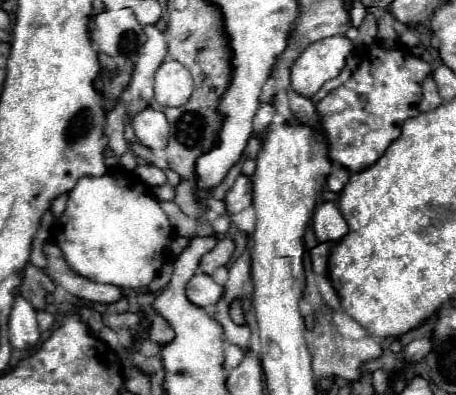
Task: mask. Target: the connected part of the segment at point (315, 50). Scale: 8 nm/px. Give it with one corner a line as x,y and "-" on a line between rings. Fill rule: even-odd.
345,35
325,37
311,43
291,67
291,89
299,95
313,97
323,83
335,79
353,49
353,41

